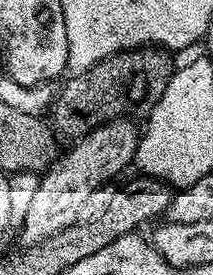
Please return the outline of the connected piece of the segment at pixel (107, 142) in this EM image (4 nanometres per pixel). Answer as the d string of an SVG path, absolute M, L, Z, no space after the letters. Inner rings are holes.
M118 117L88 130L85 136L72 142L73 150L65 152L51 168L40 174L31 207L19 226L22 246L38 245L43 239L71 227L79 221L79 210L91 191L108 185L125 168L134 164L139 140L139 129L132 120Z

